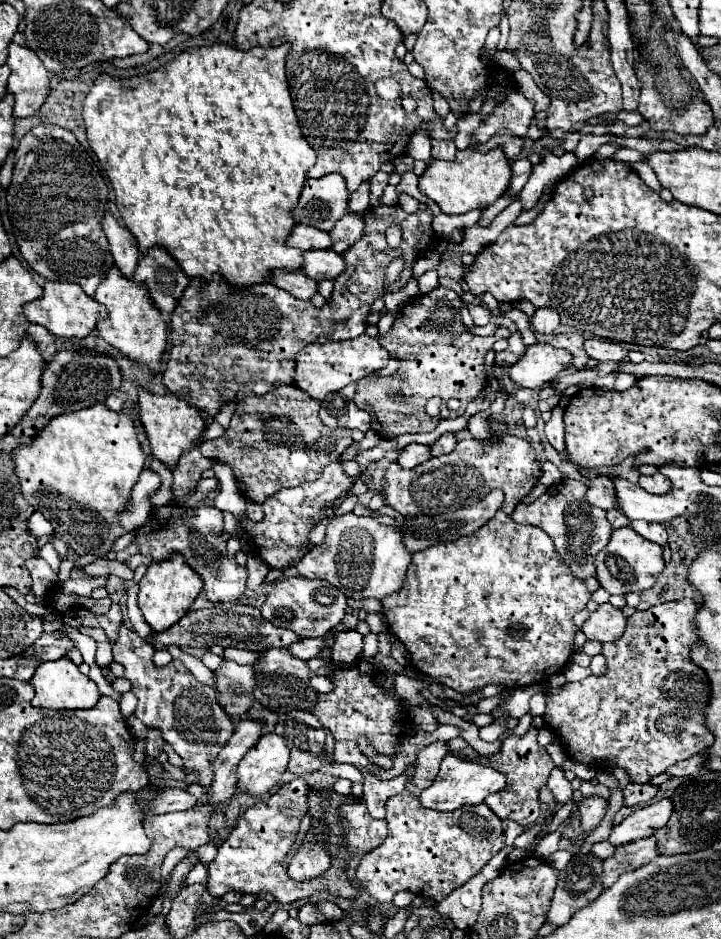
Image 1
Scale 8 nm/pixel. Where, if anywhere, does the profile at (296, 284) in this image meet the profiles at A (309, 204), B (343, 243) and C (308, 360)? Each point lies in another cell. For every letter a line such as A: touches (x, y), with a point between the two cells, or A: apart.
A: apart
B: apart
C: apart

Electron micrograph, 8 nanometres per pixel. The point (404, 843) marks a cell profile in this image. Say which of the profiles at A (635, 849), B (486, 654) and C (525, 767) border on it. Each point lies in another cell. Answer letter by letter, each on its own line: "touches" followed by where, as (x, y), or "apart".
A: apart
B: apart
C: touches (492, 811)

